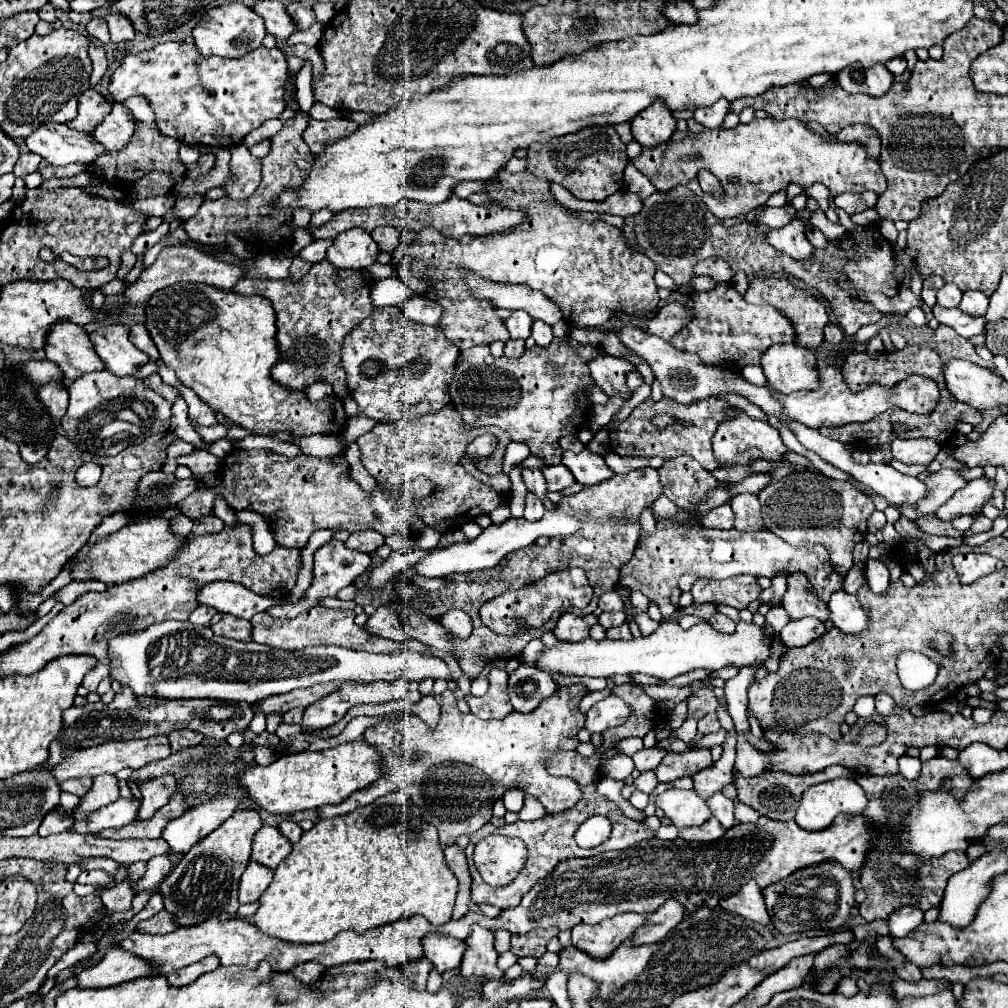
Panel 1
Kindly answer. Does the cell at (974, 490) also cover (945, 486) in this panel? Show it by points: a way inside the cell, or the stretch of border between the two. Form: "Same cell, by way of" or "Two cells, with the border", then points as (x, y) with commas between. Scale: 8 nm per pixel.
Two cells, with the border (935, 514), (935, 511), (943, 503), (951, 499), (955, 491), (965, 487), (968, 482)

